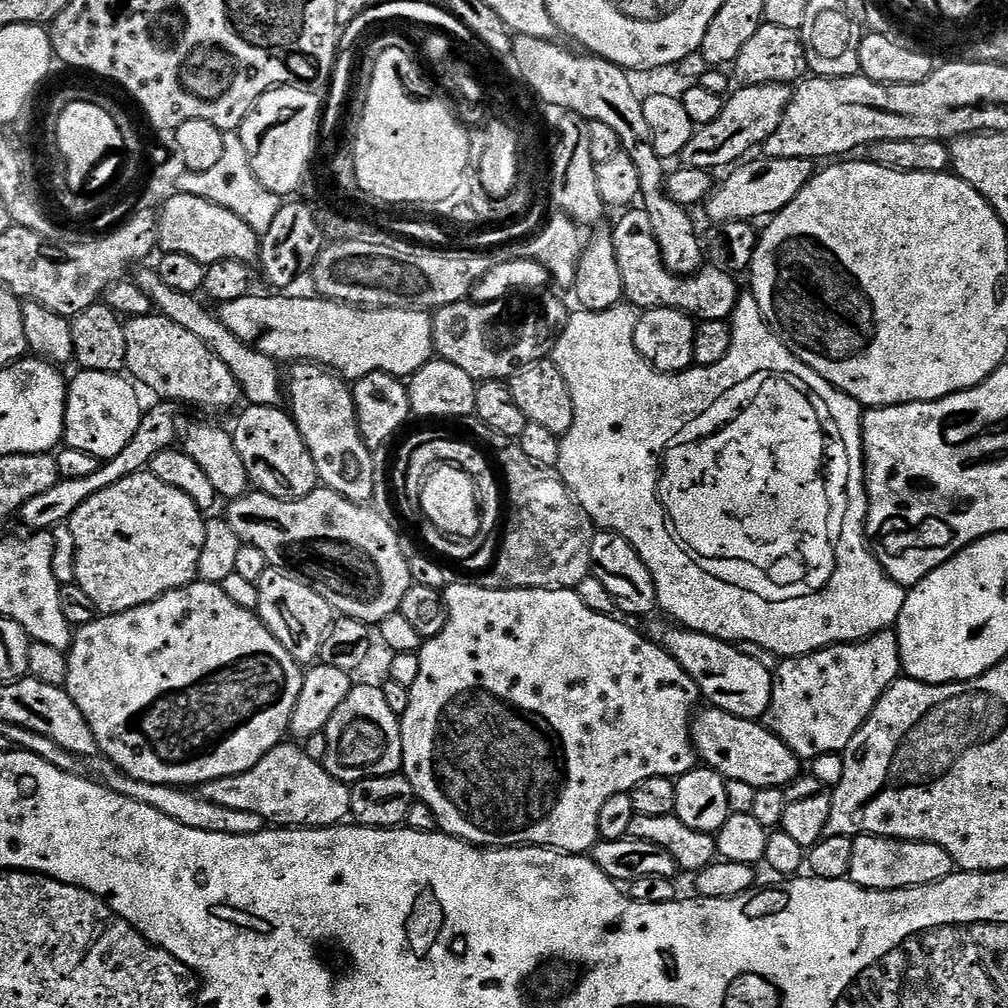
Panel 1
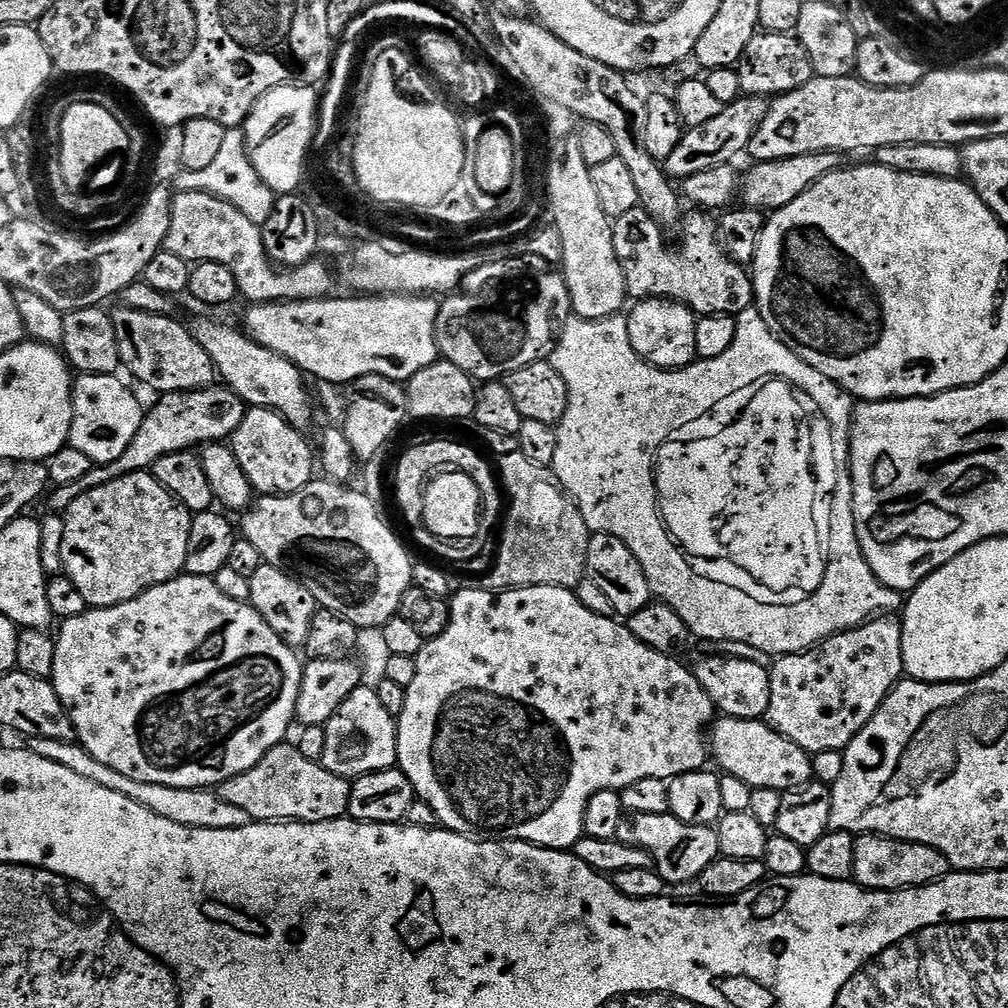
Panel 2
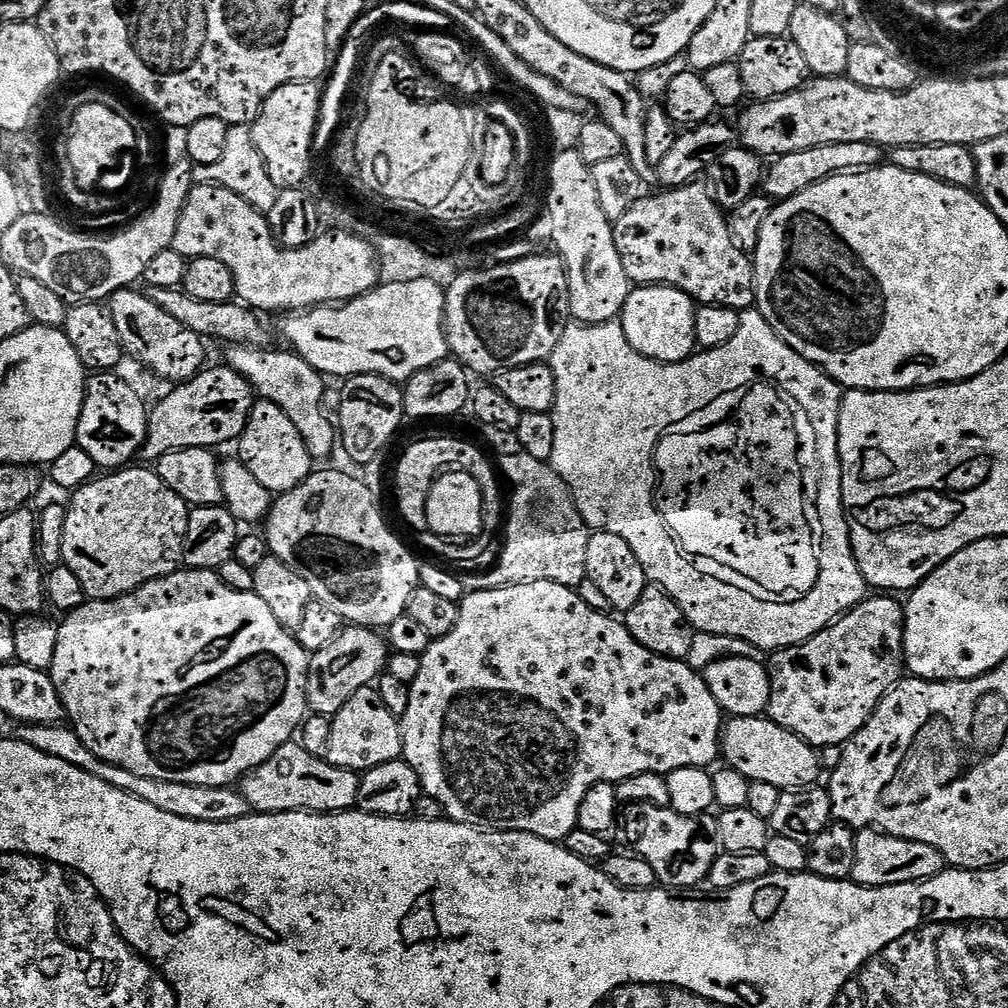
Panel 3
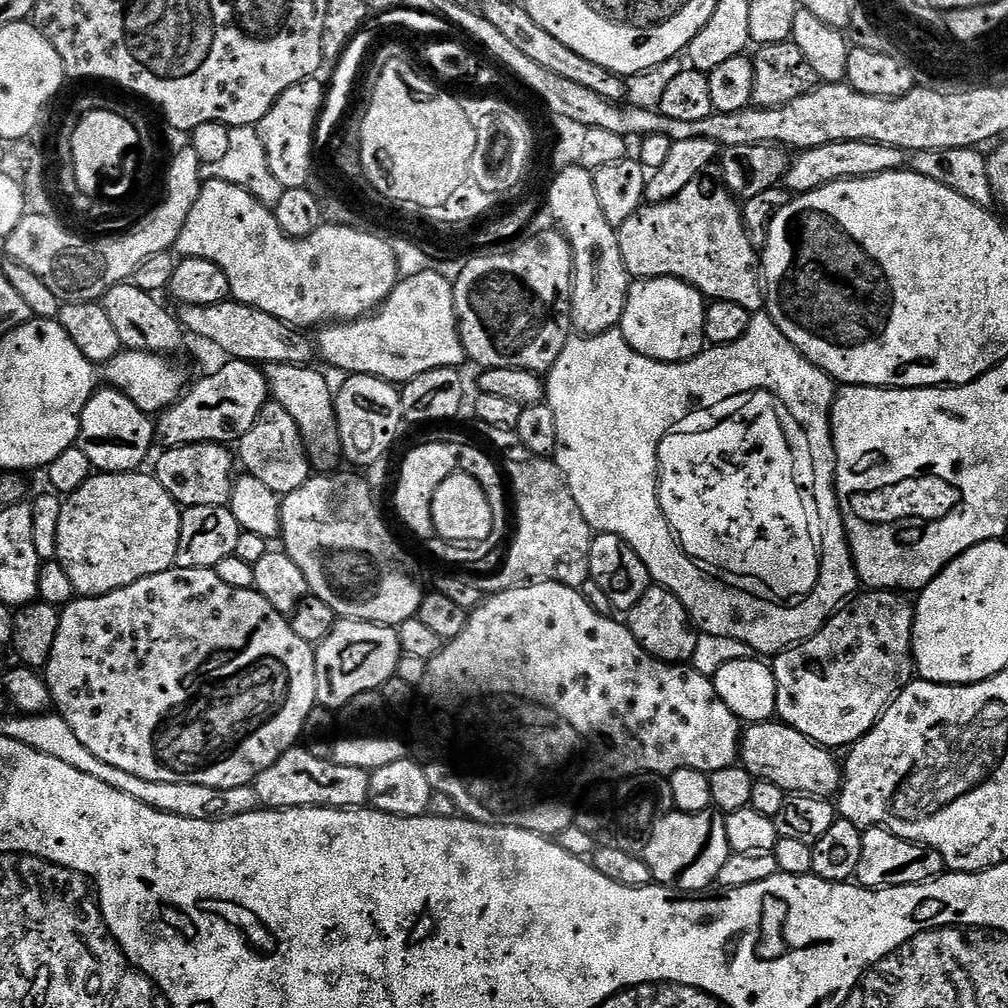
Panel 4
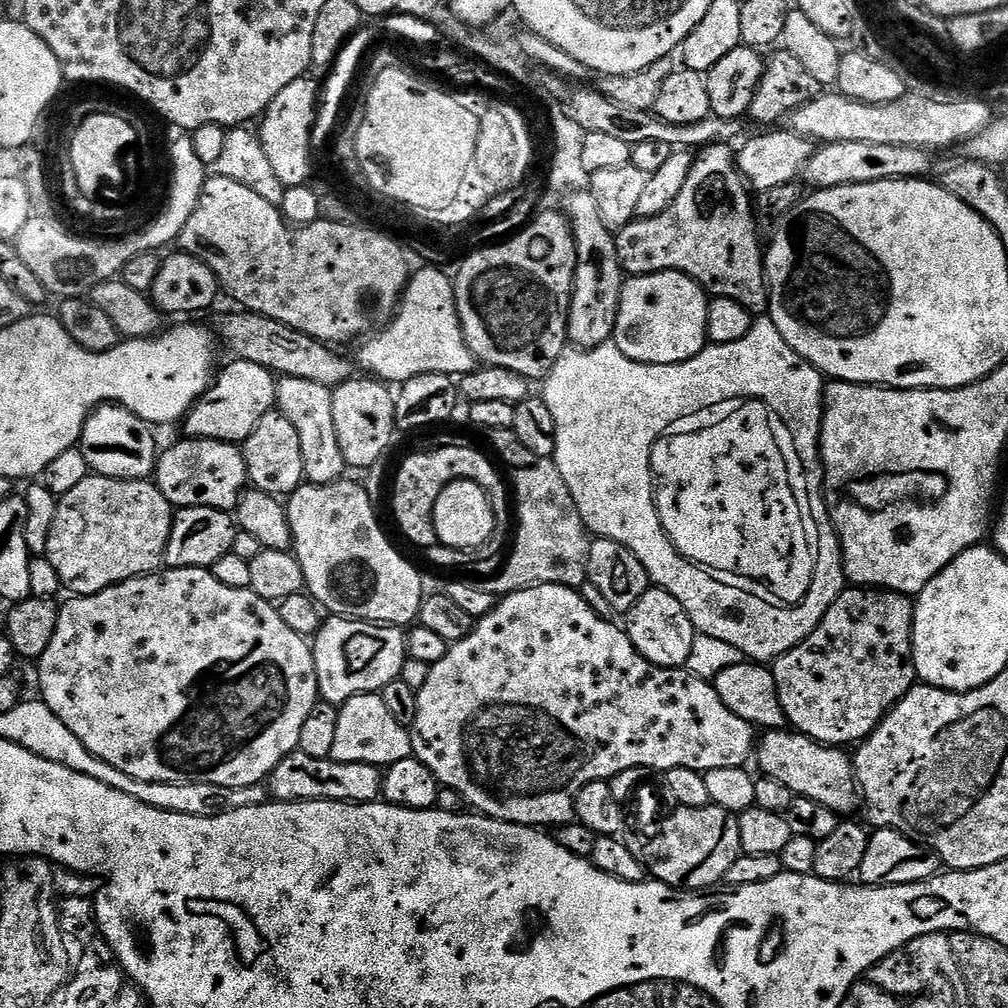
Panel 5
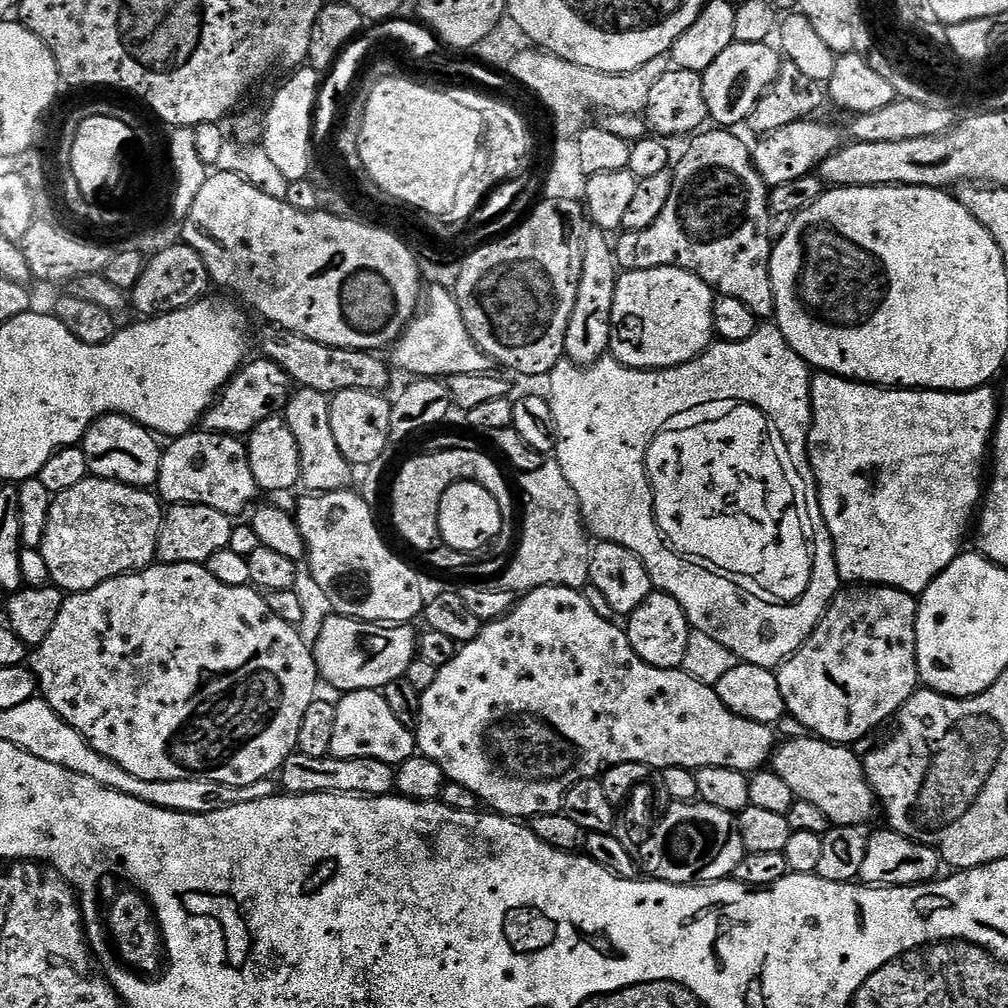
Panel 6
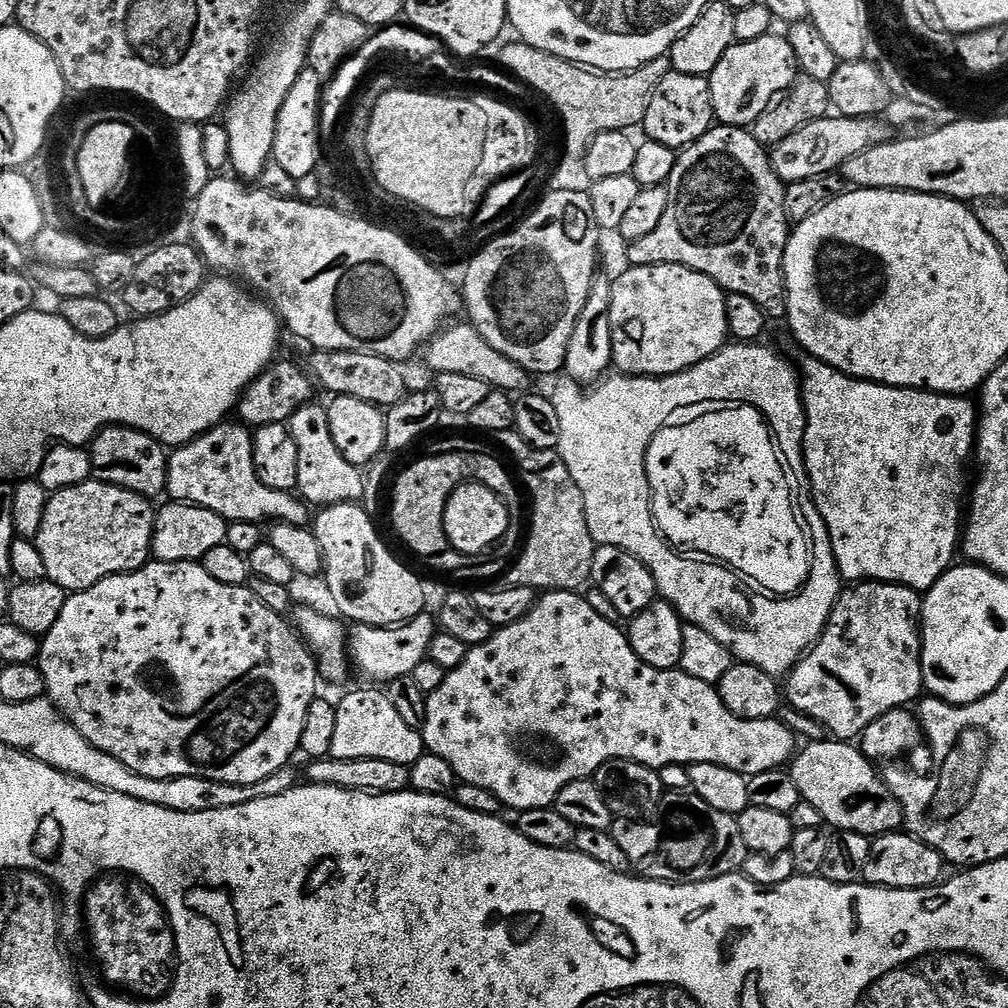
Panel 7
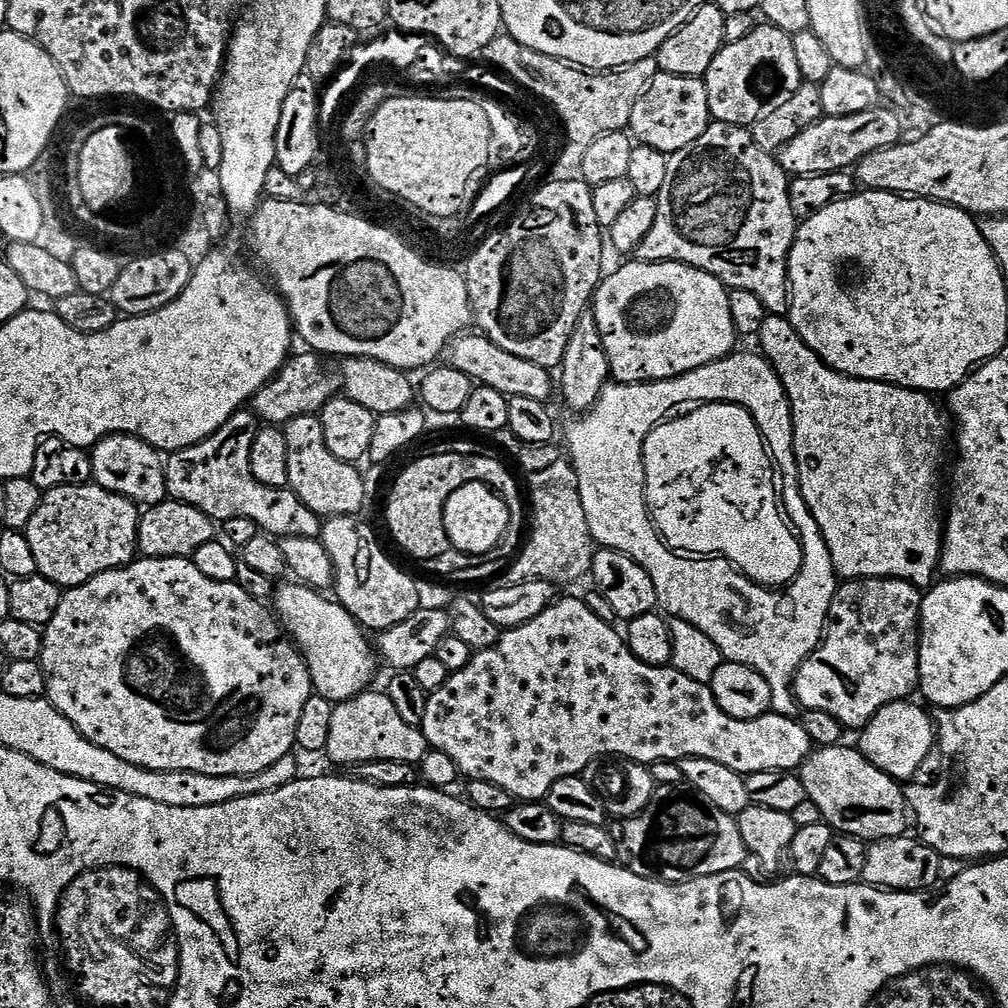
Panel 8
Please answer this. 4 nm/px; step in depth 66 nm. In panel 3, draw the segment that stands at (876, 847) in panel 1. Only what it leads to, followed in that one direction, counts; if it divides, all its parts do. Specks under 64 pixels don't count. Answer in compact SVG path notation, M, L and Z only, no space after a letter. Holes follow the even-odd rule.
M862 828L856 832L856 853L851 879L863 888L881 888L895 884L918 884L945 871L944 855L926 842L914 842L906 838L889 836L874 828Z

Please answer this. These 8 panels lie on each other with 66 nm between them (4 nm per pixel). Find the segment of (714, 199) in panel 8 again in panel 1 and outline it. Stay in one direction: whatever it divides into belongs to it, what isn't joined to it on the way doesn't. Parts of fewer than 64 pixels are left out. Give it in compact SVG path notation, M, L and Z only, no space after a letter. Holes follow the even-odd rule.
M628 210L611 229L614 242L614 254L618 262L618 270L622 274L624 300L633 309L673 308L692 317L693 321L723 320L727 321L732 310L740 299L741 289L736 289L737 277L731 272L721 271L713 266L701 267L691 276L675 276L666 270L660 260L660 251L652 236L650 218L643 210Z

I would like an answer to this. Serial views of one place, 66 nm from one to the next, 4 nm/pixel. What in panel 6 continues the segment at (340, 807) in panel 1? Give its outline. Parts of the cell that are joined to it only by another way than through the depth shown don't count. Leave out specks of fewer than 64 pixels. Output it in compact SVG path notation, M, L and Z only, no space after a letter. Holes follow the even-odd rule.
M293 754L280 769L278 780L283 791L293 796L314 794L315 792L346 792L357 796L386 796L395 789L396 768L386 762L378 762L370 758L343 760L342 758L334 758L330 754L324 757Z

